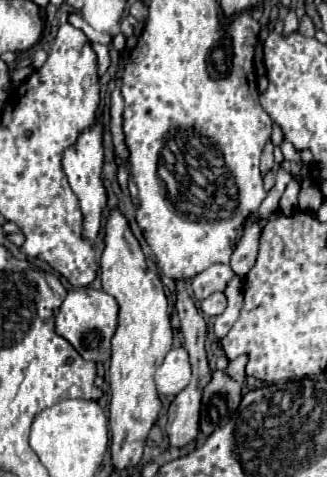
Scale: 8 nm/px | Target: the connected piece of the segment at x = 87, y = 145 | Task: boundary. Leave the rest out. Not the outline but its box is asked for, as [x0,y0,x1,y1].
[63,125,107,241]

